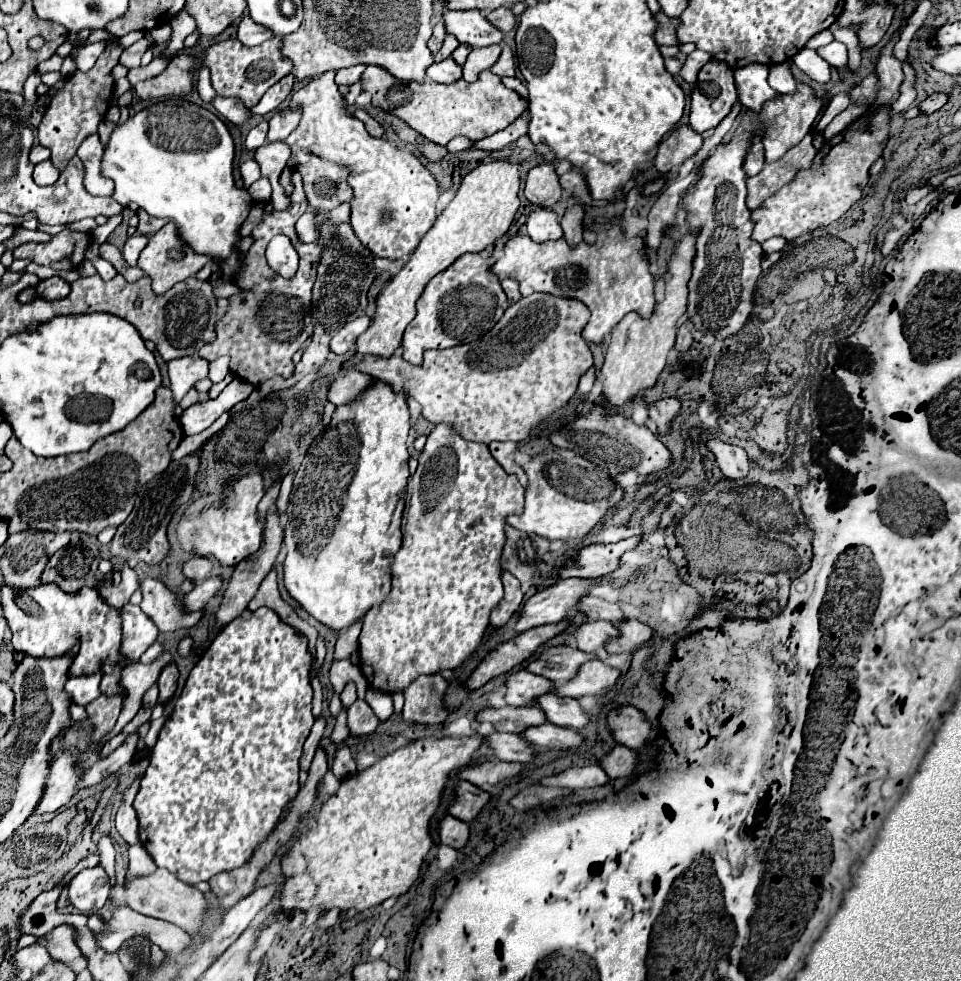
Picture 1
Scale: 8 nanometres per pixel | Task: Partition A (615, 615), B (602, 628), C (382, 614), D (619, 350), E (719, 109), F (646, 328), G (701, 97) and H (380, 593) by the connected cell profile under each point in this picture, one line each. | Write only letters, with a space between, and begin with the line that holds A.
A
B
C
D F
E G
H

